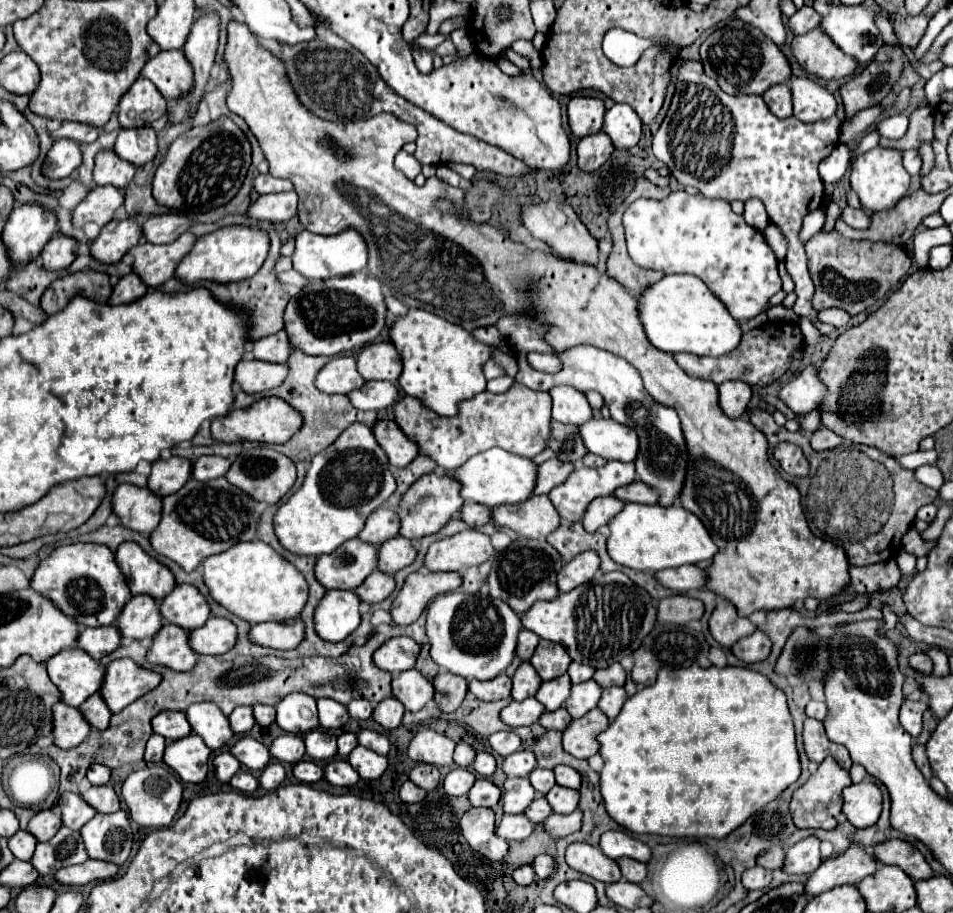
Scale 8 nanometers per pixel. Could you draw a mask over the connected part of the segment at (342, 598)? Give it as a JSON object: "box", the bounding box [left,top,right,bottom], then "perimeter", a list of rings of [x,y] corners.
{"box":[314,591,360,641],"perimeter":[[[326,591],[314,609],[314,629],[324,641],[344,641],[360,625],[360,599],[354,591]]]}

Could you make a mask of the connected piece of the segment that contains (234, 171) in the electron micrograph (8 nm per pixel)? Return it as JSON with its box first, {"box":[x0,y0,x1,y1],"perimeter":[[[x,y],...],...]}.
{"box":[152,117,250,213],"perimeter":[[[220,117],[204,127],[192,127],[170,145],[154,173],[152,195],[160,205],[176,213],[204,213],[226,205],[240,191],[248,167],[250,143],[246,135],[228,117]]]}

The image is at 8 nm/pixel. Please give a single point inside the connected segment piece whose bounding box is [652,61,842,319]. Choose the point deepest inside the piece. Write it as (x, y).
(728, 147)

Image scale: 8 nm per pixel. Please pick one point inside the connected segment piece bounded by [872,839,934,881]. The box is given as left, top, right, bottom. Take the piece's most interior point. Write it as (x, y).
(896, 852)

